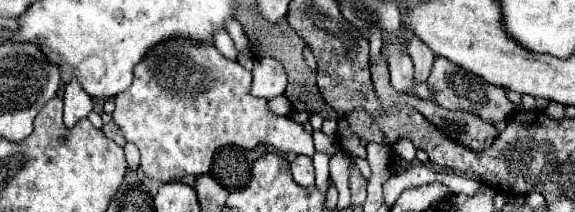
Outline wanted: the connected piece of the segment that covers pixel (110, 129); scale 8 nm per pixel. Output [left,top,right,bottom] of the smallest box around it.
[102,121,126,147]

